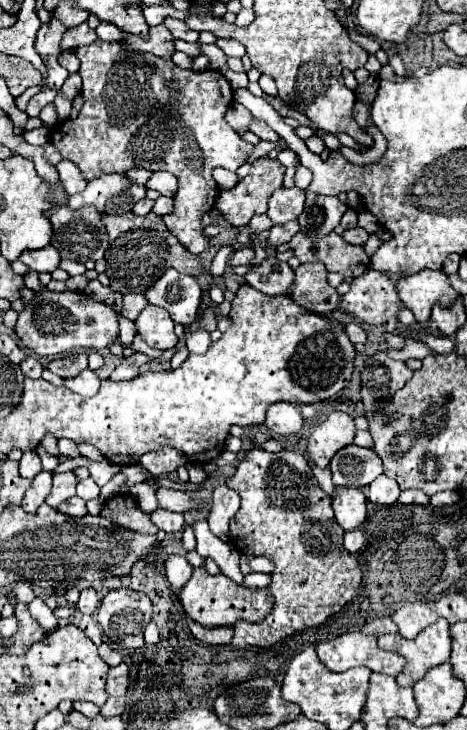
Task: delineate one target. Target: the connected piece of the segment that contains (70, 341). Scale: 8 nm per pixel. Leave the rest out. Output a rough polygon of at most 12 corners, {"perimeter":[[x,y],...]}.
{"perimeter":[[82,291],[34,293],[18,313],[38,355],[104,349],[118,339],[106,303]]}

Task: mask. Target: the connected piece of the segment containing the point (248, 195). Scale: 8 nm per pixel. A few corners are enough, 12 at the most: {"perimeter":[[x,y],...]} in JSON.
{"perimeter":[[258,159],[242,181],[218,195],[236,227],[266,213],[284,167]]}

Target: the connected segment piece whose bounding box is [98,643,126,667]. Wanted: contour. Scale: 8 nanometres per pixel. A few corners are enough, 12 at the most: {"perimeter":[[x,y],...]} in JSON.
{"perimeter":[[108,643],[98,647],[100,657],[108,665],[124,661],[124,653],[112,649]]}

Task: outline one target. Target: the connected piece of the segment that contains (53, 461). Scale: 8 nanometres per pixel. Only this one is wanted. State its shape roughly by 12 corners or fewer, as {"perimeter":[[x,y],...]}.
{"perimeter":[[41,444],[34,451],[41,459],[43,471],[52,472],[58,457],[49,455]]}

